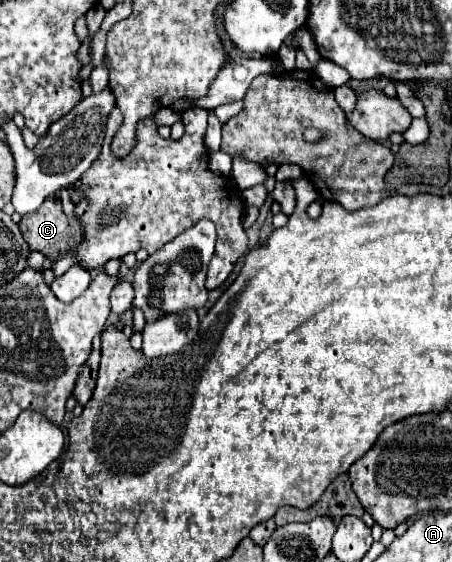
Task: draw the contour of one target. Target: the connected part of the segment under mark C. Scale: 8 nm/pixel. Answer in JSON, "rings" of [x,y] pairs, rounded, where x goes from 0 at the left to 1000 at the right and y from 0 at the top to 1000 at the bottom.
{"rings":[[[102,352],[75,381],[49,384],[40,402],[66,441],[93,448],[115,470],[181,431],[173,391],[164,391],[159,413],[159,395],[142,384],[128,352]]]}

